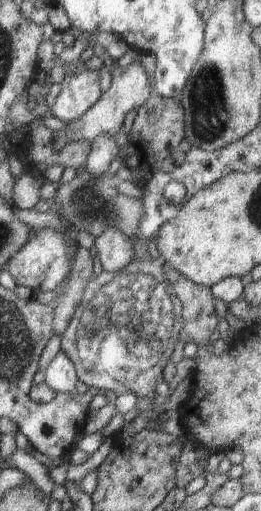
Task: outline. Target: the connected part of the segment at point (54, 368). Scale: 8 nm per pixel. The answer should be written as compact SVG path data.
M61 350L45 369L46 384L57 394L77 392L79 379L68 356Z

